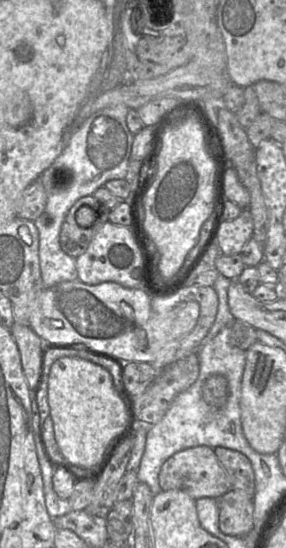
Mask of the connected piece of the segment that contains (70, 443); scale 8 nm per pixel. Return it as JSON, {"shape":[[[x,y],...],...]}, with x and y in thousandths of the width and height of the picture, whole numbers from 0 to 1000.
{"shape":[[[210,651],[157,684],[161,730],[199,828],[325,863],[374,849],[399,816],[469,777],[448,715],[406,708],[367,672],[273,651]]]}

